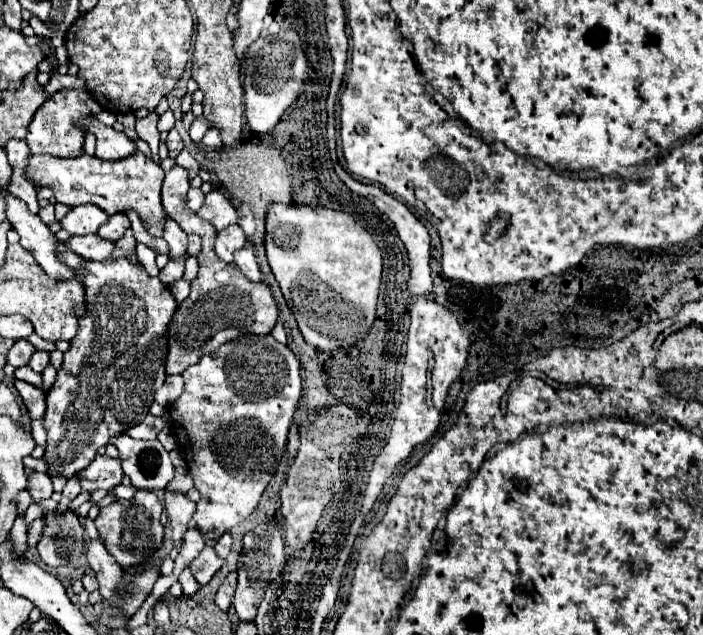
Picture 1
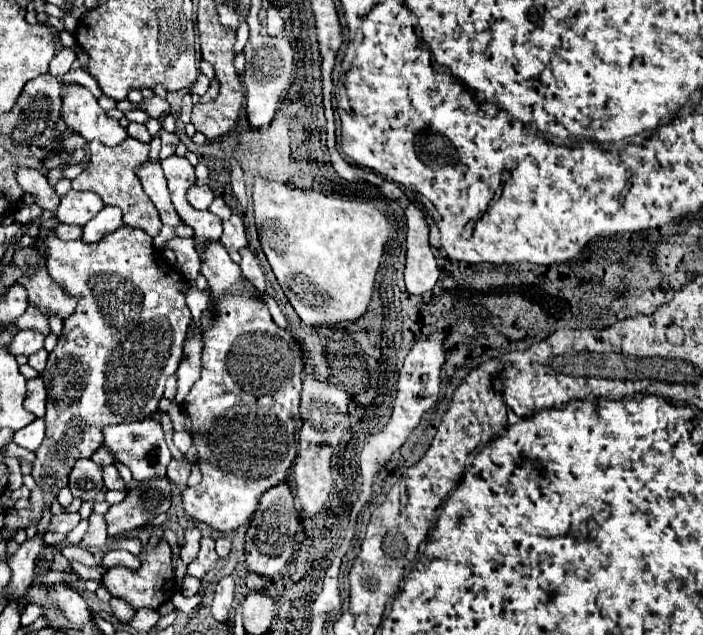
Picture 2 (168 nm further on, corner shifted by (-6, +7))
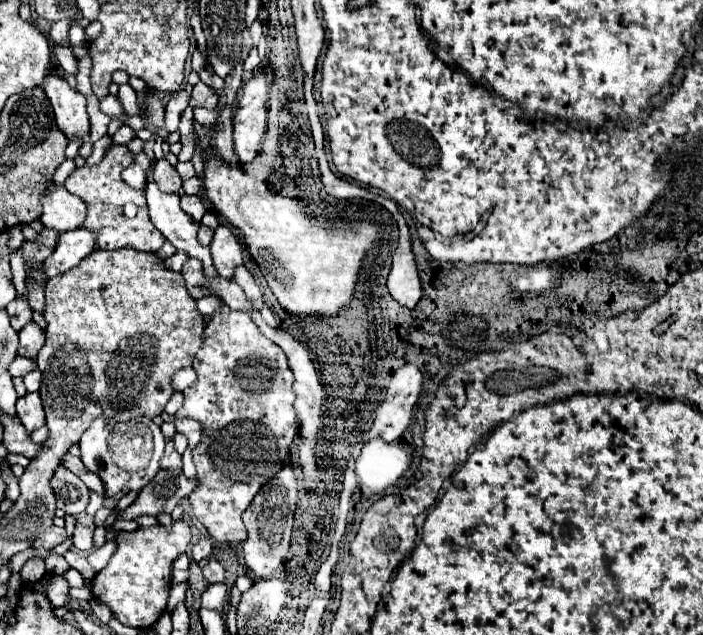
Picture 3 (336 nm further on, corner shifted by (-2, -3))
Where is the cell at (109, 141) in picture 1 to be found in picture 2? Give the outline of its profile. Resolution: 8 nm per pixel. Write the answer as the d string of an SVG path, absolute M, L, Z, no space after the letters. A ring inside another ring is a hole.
M66 85L62 99L62 119L86 141L96 139L108 147L114 147L128 137L126 129L104 113L88 89L80 85Z

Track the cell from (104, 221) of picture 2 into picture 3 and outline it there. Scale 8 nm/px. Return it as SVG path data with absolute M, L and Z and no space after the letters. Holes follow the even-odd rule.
M74 229L60 233L54 253L42 263L42 273L46 279L66 273L76 267L82 257L94 251L94 233L86 235L86 229Z

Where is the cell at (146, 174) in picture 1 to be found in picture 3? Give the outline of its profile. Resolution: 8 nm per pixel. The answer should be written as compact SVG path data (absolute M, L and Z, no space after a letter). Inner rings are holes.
M112 145L104 159L94 167L76 167L70 177L64 181L64 187L80 197L86 203L86 221L82 223L84 229L96 233L94 249L118 249L118 247L134 247L136 251L158 251L166 237L150 223L146 197L142 189L134 189L126 185L120 177L122 169L130 165L134 155L124 145Z

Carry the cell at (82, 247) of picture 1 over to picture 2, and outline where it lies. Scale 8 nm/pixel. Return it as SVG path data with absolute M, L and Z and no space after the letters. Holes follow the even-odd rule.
M60 225L58 229L56 229L56 233L58 233L58 237L62 239L62 241L72 241L72 239L82 239L82 227L78 227L78 225Z

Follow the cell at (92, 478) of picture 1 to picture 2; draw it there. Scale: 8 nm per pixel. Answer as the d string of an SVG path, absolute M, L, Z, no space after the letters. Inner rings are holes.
M78 459L72 473L68 487L74 497L80 497L82 501L94 499L94 493L102 487L102 467L96 465L92 459Z

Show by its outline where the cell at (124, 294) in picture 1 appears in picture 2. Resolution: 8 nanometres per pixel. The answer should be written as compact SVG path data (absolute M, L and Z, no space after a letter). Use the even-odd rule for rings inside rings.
M122 225L110 237L98 243L84 241L62 241L52 229L38 227L36 237L46 251L46 267L50 277L66 289L70 295L80 295L74 317L64 321L64 331L58 337L56 349L48 357L48 365L42 371L42 379L48 391L46 405L46 439L36 451L36 461L32 463L32 477L38 487L32 491L32 509L18 511L12 509L6 515L2 537L8 541L18 529L26 529L42 519L44 505L50 505L54 495L68 483L68 475L74 463L82 457L92 457L92 453L104 443L102 429L114 423L132 423L150 417L158 409L158 401L164 393L164 383L168 375L176 373L182 359L182 345L192 321L190 309L184 301L188 291L188 281L172 267L160 259L152 245L152 237L138 227Z

